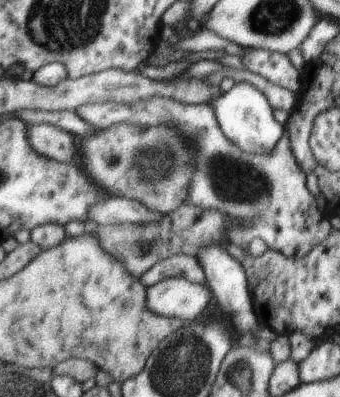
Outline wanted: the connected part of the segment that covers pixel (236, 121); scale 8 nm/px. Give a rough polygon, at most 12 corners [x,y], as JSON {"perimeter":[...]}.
{"perimeter":[[237,82],[209,104],[243,152],[271,154],[283,136],[265,95]]}

